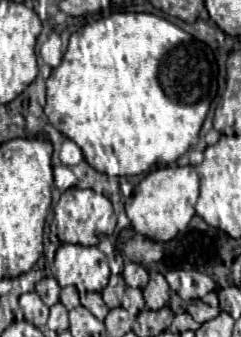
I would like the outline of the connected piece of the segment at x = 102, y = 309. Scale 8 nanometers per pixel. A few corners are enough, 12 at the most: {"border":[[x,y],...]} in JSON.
{"border":[[88,292],[82,298],[96,318],[104,320],[110,308],[104,304],[100,292]]}

